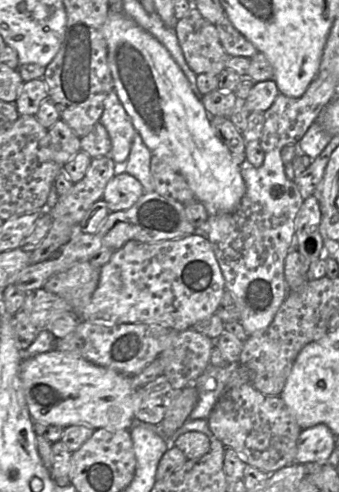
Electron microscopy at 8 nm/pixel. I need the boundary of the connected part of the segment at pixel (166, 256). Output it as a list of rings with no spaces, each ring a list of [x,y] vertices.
[[[194,233],[183,238],[154,243],[128,243],[116,250],[110,260],[101,267],[99,284],[90,303],[83,309],[74,309],[63,298],[43,288],[29,292],[22,309],[38,329],[46,329],[51,318],[60,313],[75,311],[81,320],[102,326],[144,323],[183,331],[214,315],[221,307],[225,290],[225,279],[211,243]]]

